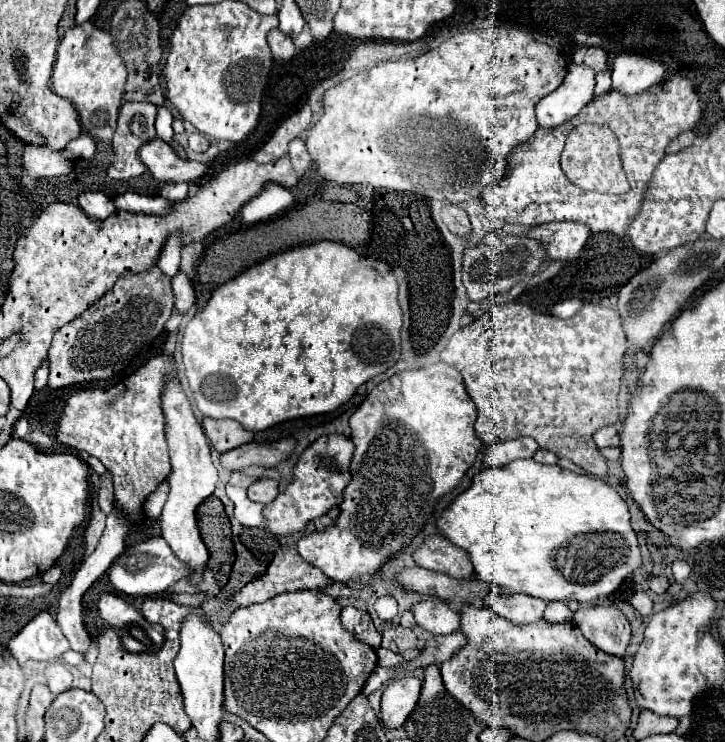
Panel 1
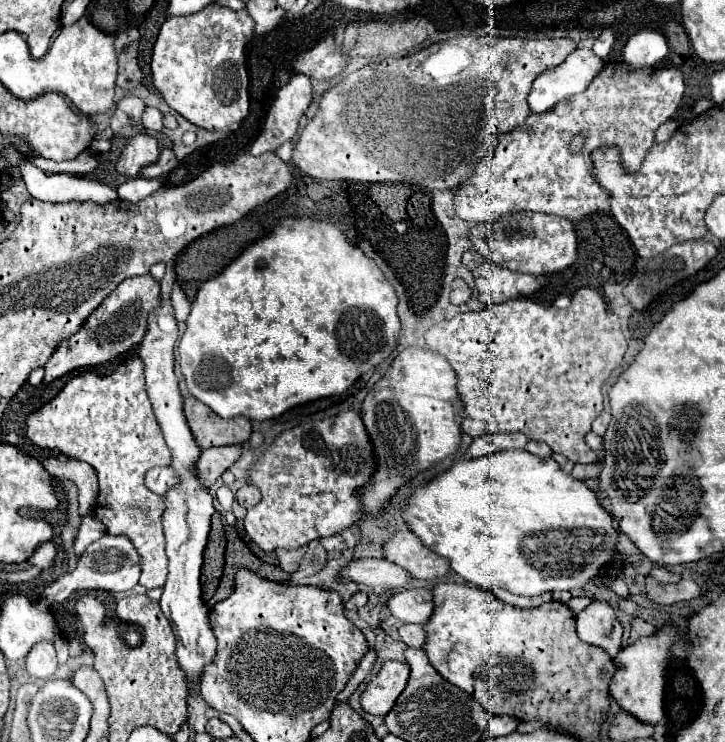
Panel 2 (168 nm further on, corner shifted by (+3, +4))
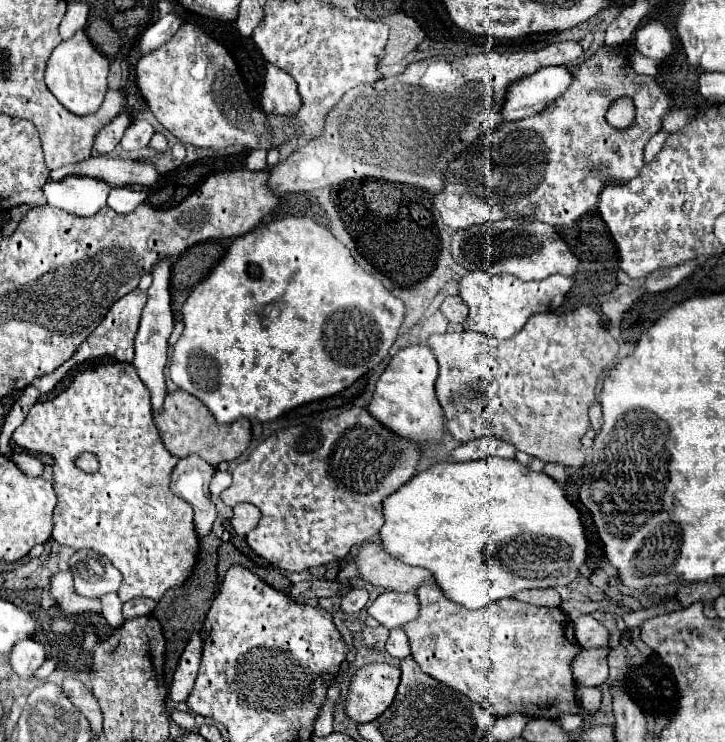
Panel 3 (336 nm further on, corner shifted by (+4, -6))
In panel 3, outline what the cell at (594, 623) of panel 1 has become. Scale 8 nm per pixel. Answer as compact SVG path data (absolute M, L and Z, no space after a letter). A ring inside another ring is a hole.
M581 615L573 621L573 625L583 649L609 649L609 631L593 615Z

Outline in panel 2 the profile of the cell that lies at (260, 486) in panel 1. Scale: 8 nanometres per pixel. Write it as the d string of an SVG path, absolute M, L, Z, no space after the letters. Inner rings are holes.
M244 485L244 487L236 493L236 501L238 501L242 507L250 509L250 507L254 507L254 505L260 503L260 489L254 487L254 485Z

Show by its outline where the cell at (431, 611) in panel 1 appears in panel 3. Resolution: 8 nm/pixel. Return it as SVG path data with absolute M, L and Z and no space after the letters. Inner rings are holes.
M387 591L379 595L367 611L375 621L385 625L387 629L395 629L395 627L403 627L409 621L415 621L419 617L421 605L415 593Z

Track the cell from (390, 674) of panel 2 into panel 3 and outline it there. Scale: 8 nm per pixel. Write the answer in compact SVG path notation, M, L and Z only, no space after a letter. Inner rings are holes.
M371 663L361 667L349 687L345 711L357 723L371 723L395 699L401 671L387 663Z

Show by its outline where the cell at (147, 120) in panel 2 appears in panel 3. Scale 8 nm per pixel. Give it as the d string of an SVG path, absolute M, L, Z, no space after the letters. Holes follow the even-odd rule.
M137 121L137 123L131 123L129 129L125 131L123 139L121 139L121 147L125 151L135 151L135 149L141 149L145 145L149 145L151 137L153 137L155 129L151 123L147 121Z

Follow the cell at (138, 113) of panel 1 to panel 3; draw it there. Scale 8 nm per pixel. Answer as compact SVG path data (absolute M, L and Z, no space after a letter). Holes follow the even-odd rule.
M119 113L111 123L107 123L107 125L99 131L93 147L95 147L99 153L111 153L111 151L115 149L115 145L121 141L121 137L123 137L125 129L129 127L129 123L131 123L129 115L127 115L127 113Z

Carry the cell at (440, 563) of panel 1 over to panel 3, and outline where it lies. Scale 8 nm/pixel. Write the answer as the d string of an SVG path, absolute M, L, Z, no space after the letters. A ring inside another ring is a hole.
M365 543L355 557L359 567L361 579L385 587L389 591L411 591L415 593L417 587L425 583L435 583L433 573L421 567L411 567L397 557L391 557L381 543Z

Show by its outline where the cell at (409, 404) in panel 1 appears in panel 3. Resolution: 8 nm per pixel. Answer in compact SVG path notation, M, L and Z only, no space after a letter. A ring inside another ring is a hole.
M411 345L389 361L385 373L379 377L375 395L367 411L395 435L427 447L431 443L441 443L445 435L445 413L435 395L435 381L439 375L439 365L435 355L427 345Z

